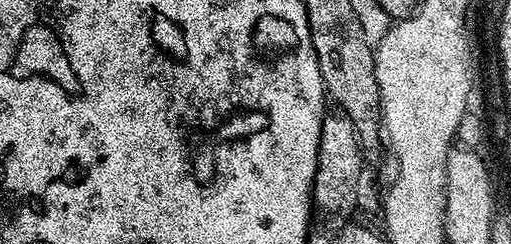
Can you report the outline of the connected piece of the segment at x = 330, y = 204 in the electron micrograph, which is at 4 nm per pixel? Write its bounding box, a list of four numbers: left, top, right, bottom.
[311,111,365,219]

